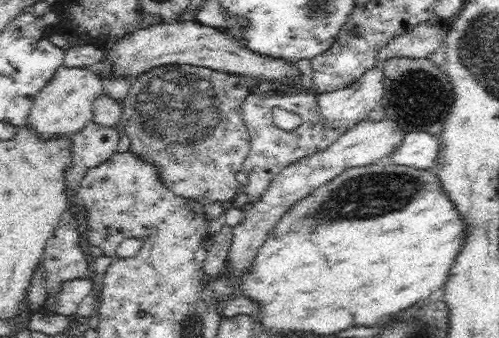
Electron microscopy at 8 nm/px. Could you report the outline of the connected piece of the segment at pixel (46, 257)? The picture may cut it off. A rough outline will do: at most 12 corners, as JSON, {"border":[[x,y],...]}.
{"border":[[70,211],[48,239],[42,261],[49,292],[85,278],[90,258],[81,250]]}

